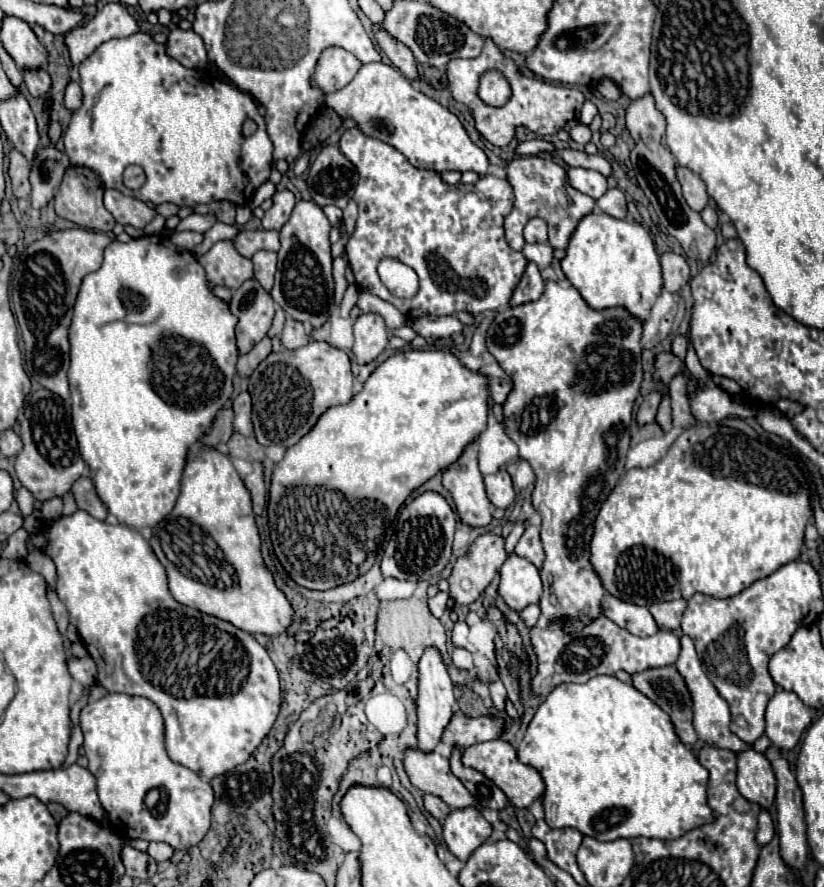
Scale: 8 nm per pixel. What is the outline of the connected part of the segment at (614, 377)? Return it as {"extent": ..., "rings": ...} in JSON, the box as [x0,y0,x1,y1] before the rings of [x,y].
{"extent":[487,281,643,631],"rings":[[[547,281],[541,299],[497,313],[487,331],[487,351],[513,381],[511,393],[503,403],[503,429],[519,447],[519,457],[533,467],[537,477],[533,507],[543,521],[541,541],[545,547],[545,561],[541,567],[541,613],[547,621],[563,619],[565,631],[581,629],[601,611],[605,589],[589,563],[589,541],[593,535],[593,521],[615,487],[629,451],[633,403],[643,381],[641,329],[643,323],[625,309],[613,307],[595,311],[583,301],[575,287],[561,287],[555,281]]]}

